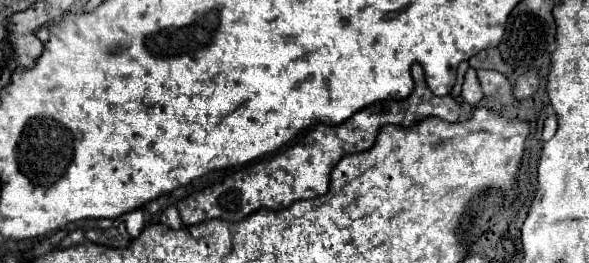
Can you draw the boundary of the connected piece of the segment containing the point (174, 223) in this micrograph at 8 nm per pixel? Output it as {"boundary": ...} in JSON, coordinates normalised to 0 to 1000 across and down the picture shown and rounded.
{"boundary":[[[289,779],[289,787],[282,787],[282,795],[278,795],[278,810],[275,810],[272,840],[275,840],[278,856],[285,856],[289,871],[306,871],[306,863],[309,863],[306,810],[302,810],[302,795],[299,795],[295,779]]]}

